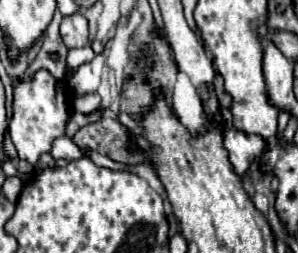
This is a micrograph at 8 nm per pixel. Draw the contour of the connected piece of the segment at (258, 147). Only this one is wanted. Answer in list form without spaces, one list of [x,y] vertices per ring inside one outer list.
[[[232,127],[224,135],[224,145],[230,153],[230,161],[236,169],[236,173],[246,173],[246,169],[252,165],[252,161],[260,153],[264,153],[266,139],[260,135],[248,135],[248,133]]]

